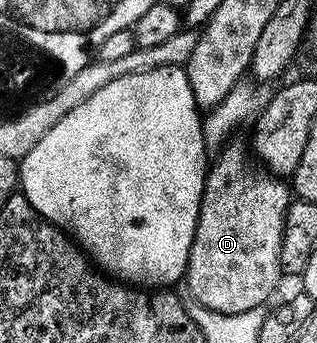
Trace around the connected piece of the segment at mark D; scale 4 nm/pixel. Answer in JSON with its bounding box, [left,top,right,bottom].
[186,139,290,313]

